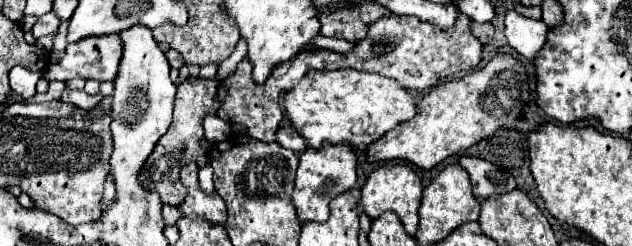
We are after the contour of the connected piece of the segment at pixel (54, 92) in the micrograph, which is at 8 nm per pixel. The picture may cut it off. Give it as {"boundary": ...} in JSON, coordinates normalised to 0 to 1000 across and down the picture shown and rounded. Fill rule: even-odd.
{"boundary":[[[84,329],[78,341],[76,370],[70,382],[57,378],[51,398],[41,402],[38,415],[78,415],[84,407],[93,407],[97,398],[97,382],[104,358],[104,341],[100,333]]]}

